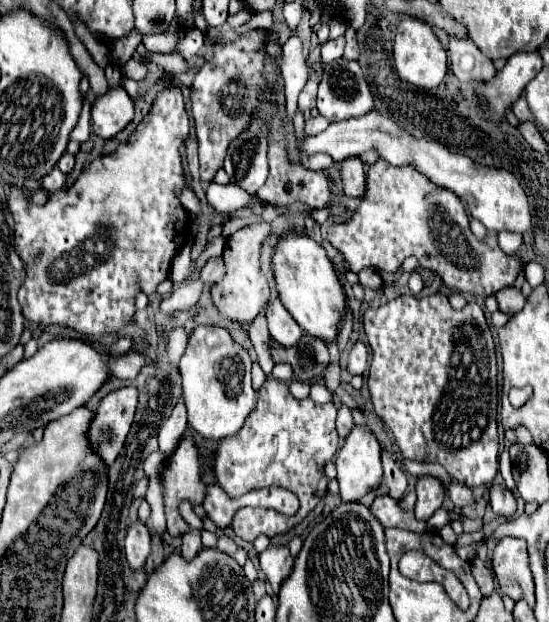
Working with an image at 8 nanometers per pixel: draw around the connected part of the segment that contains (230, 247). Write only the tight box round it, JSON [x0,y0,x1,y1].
[212,223,270,327]

